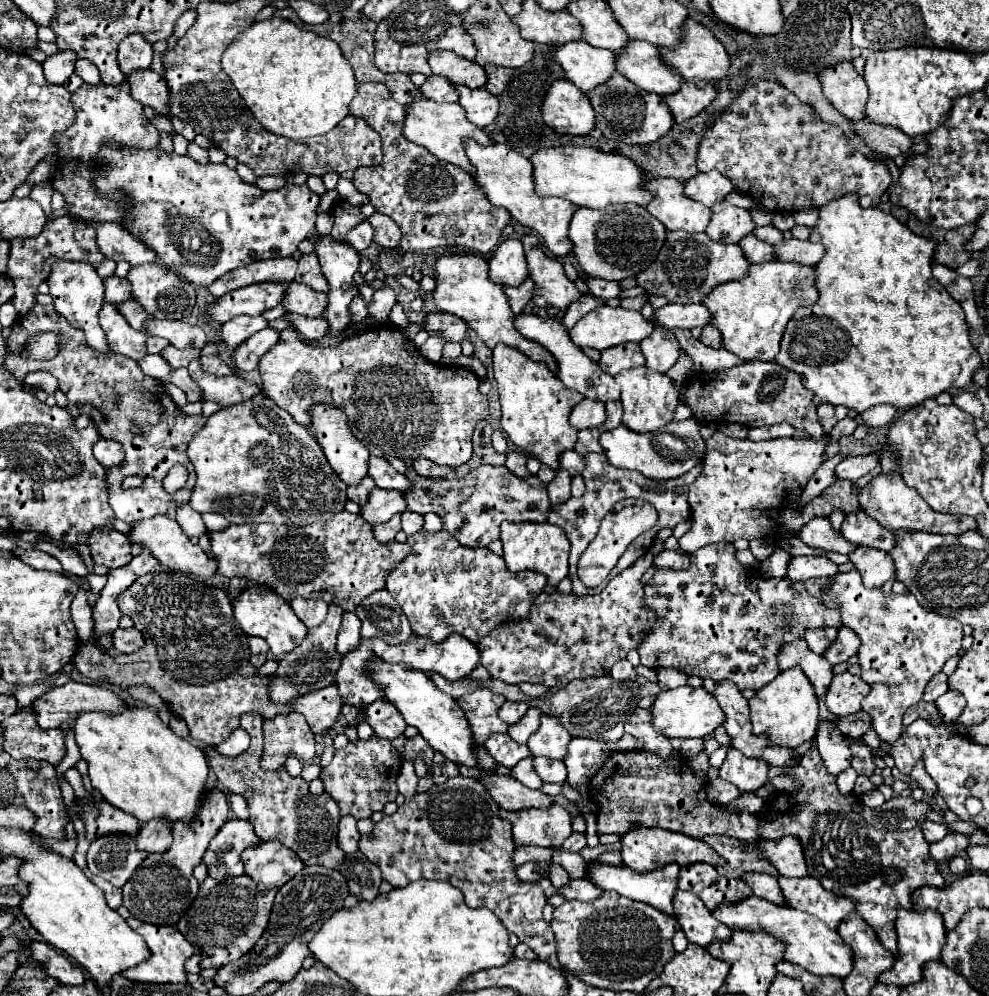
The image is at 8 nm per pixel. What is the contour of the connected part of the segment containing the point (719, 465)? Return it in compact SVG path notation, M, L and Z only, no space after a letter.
M717 430L707 440L703 470L689 488L693 528L679 540L681 550L691 554L709 542L735 542L739 538L765 538L779 544L787 538L797 538L811 518L831 516L833 510L841 510L843 514L859 512L859 492L851 480L833 482L815 500L801 506L801 492L809 478L835 454L839 454L839 440L833 440L827 434L821 440L777 438L747 442L729 438Z

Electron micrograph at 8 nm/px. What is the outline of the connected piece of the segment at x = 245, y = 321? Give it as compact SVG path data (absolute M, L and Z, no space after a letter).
M263 316L259 318L233 318L231 322L225 322L221 326L223 332L223 342L227 348L237 348L241 342L245 342L249 336L253 336L255 332L267 328L267 320Z

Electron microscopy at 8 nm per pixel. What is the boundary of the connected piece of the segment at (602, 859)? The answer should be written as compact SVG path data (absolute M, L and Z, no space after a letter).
M609 850L609 852L603 852L599 858L597 858L599 864L607 864L607 866L623 866L623 860L621 860L621 852L619 850Z

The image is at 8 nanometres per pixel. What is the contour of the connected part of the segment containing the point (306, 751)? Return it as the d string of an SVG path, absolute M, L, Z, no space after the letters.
M299 712L277 714L263 722L263 756L261 766L265 770L283 768L289 752L293 752L301 762L315 758L315 736L307 720Z

